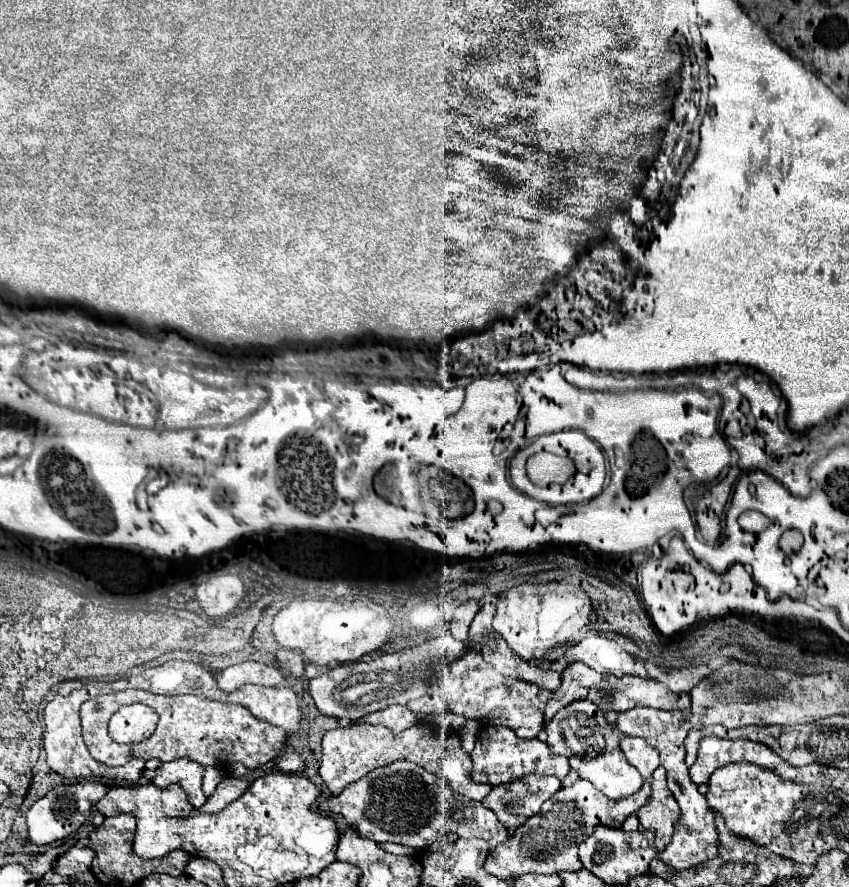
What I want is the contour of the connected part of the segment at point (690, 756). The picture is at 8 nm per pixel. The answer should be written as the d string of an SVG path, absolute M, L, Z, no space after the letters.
M689 731L687 739L685 739L685 749L687 749L687 757L685 757L685 763L691 767L695 763L695 757L697 757L697 745L699 741L705 737L705 731Z

